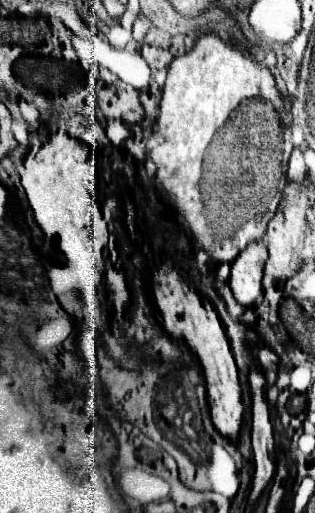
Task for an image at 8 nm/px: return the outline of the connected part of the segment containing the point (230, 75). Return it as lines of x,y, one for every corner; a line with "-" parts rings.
215,34
201,36
189,54
173,58
167,72
159,116
155,122
155,130
163,136
163,142
149,152
145,170
149,176
153,176
155,186
169,196
185,234
197,248
211,254
215,264
231,264
233,258
237,258
237,254
249,246
249,242
263,238
269,220
277,210
277,196
272,198
272,194
265,194
267,198
255,200
251,206
233,206
233,218
227,226
229,232
223,232
223,238
217,238
203,214
199,192
203,154
211,144
211,138
217,134
217,130
221,130
221,126
225,126
225,122
229,122
241,102
257,98
269,104
283,102
269,68
257,64
251,54
241,52
237,46
221,40

